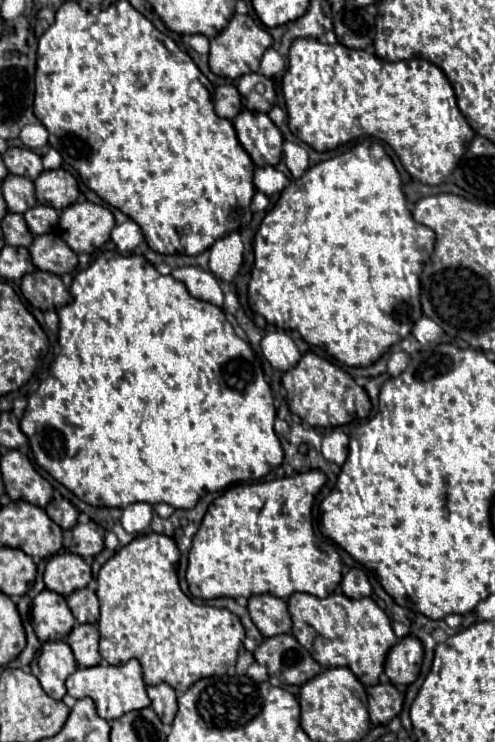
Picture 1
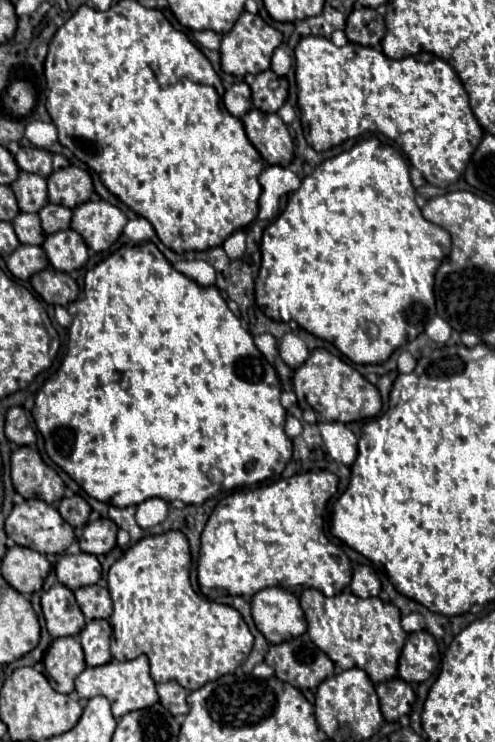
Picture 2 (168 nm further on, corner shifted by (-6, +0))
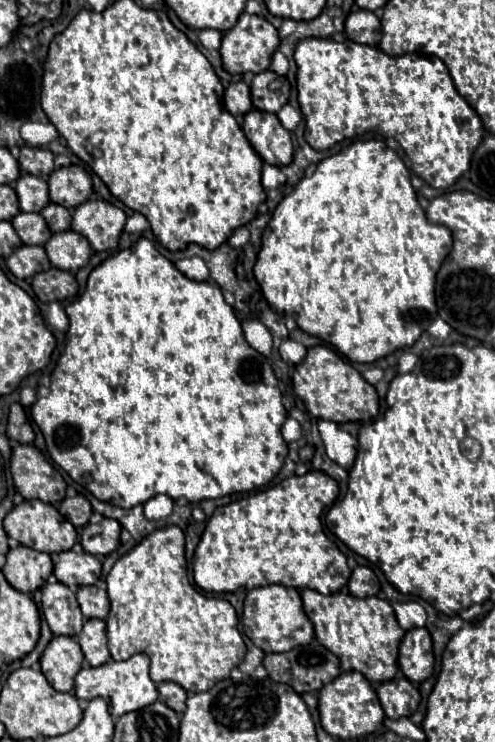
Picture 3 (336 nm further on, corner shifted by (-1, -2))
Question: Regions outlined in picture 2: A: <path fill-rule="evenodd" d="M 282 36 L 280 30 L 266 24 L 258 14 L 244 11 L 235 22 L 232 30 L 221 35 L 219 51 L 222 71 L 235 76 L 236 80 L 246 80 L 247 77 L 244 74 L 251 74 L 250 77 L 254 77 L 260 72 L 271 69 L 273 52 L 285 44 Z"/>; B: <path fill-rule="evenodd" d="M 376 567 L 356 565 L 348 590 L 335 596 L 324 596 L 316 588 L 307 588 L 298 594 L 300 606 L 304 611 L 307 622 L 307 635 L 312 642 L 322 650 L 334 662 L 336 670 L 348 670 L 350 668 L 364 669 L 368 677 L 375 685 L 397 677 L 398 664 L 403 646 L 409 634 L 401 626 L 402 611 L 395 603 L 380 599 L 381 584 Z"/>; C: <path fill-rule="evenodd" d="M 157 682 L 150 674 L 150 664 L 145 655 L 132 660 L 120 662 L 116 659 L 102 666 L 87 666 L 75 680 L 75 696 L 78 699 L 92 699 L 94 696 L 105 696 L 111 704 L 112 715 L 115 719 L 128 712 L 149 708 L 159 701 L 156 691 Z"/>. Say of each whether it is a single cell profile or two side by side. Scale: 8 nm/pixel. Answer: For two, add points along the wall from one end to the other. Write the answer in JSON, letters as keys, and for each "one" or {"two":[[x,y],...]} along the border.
{"A":"one","B":{"two":[[348,590],[359,597],[377,597]]},"C":"one"}

